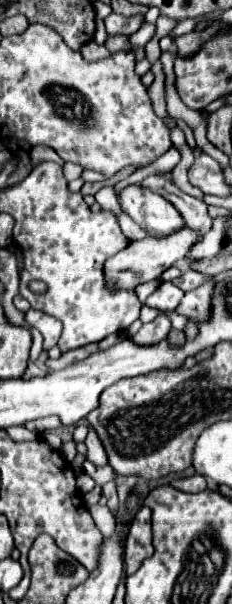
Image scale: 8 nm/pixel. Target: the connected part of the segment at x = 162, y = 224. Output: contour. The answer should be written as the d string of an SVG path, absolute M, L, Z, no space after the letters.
M124 188L120 192L120 204L122 210L152 238L170 236L182 230L182 226L186 228L184 218L178 214L174 204L148 188Z

